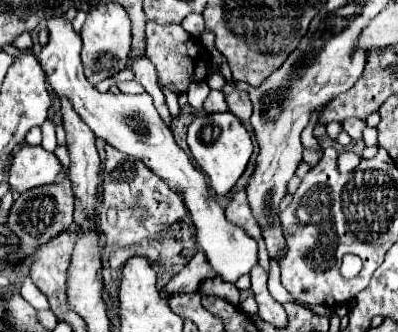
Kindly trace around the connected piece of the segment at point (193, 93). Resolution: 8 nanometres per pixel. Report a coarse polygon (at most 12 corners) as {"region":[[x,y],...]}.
{"region":[[192,80],[186,96],[190,106],[202,110],[210,86]]}

